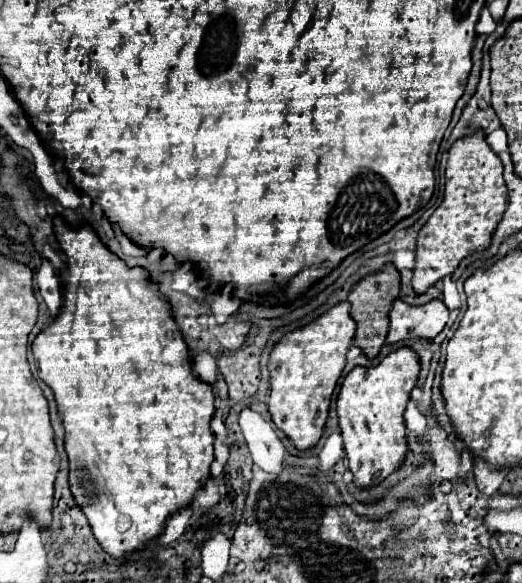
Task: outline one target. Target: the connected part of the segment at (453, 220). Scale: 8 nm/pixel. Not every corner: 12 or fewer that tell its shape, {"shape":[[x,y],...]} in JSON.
{"shape":[[484,133],[448,151],[444,201],[418,231],[424,293],[490,245],[506,209]]}

